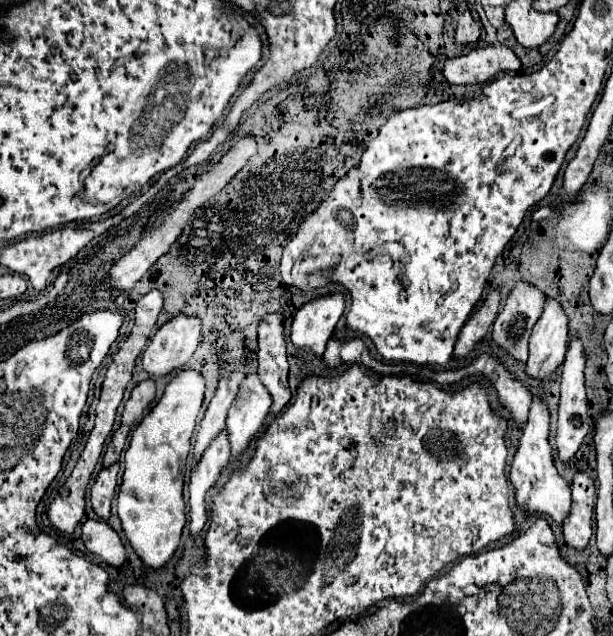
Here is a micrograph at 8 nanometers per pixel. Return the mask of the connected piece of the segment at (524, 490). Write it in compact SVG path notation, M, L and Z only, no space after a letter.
M535 395L531 409L529 409L529 419L521 431L521 437L519 437L519 445L517 445L517 453L513 457L513 463L511 463L509 479L515 485L517 507L551 515L561 525L565 515L569 513L571 485L555 469L553 449L549 445L549 429L551 429L549 407L547 407L545 399Z

